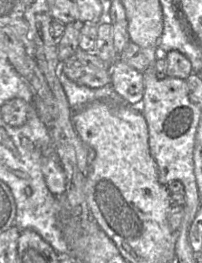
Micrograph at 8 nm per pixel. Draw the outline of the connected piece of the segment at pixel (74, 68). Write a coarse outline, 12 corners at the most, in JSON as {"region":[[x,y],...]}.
{"region":[[80,48],[61,63],[61,71],[91,89],[111,83],[111,68]]}

